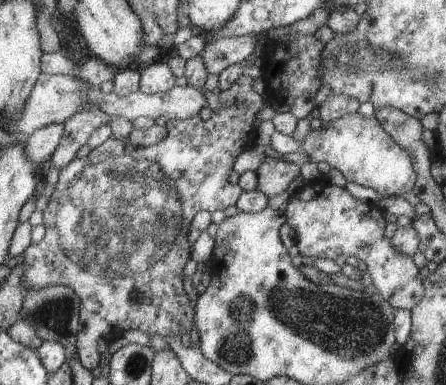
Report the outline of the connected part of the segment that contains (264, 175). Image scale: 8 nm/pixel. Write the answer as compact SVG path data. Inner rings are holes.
M268 155L255 172L257 190L270 198L284 193L288 185L300 175L300 168L297 164L286 161L284 156L270 157Z

